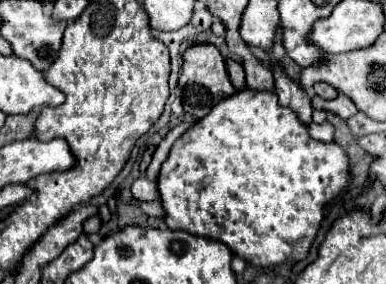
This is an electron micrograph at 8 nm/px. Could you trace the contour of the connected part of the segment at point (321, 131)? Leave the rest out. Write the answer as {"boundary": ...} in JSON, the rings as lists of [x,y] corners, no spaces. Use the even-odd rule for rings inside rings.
{"boundary":[[[326,121],[322,125],[316,125],[316,123],[310,123],[308,125],[310,129],[310,137],[316,139],[316,141],[332,141],[332,135],[334,135],[334,127]]]}

